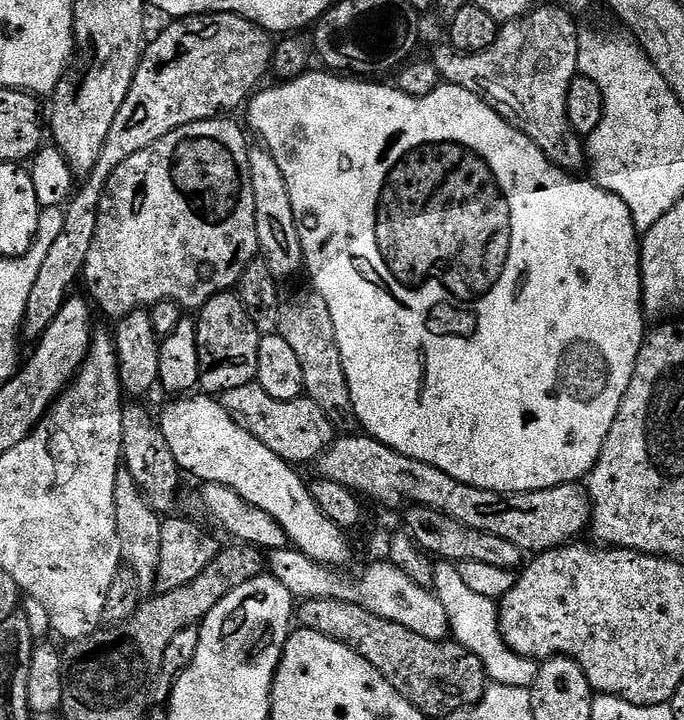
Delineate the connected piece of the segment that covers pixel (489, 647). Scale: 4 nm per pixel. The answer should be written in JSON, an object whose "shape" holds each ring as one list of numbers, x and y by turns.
{"shape":[[440,562,432,569,431,587,447,608,448,618,454,631,454,638,466,650,470,650,484,664,484,669,492,684,505,684,531,689,538,678,540,664,535,659,520,656,504,639,500,629,500,609,497,601,482,598,475,590,470,590,462,580,459,567,452,562]]}

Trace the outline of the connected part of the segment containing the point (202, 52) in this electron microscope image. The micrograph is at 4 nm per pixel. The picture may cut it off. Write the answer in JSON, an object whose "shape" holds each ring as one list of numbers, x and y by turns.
{"shape":[[208,12,204,16,182,16,173,19,147,45,138,70,134,74,130,94,126,102,122,102,122,110,118,110,118,118,114,118,110,134,106,134,106,146,102,146,98,162,92,167,91,172,87,173,85,180,88,181,81,188,79,185,78,191,69,199,64,214,64,232,58,234,54,246,50,246,50,251,46,254,46,262,42,262,42,270,38,270,38,282,34,282,34,287,30,290,30,302,26,302,26,314,22,325,23,339,32,340,31,342,41,340,46,330,50,330,50,322,58,318,64,301,69,299,73,291,72,283,76,279,78,281,81,279,86,266,86,254,90,254,90,242,94,242,100,203,114,170,118,170,118,166,122,166,126,158,134,158,138,150,154,146,154,142,166,138,166,134,182,126,199,120,215,120,221,114,232,114,240,103,241,107,265,83,264,75,267,77,272,71,273,47,273,37,266,29,233,12]]}

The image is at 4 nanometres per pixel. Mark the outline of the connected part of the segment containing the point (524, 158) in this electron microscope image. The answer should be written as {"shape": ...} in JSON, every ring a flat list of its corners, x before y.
{"shape":[[309,70,309,71,307,71,307,72,305,72,305,73,304,73,304,75,302,75,302,76,299,76,299,77,298,77,298,78,294,78,294,79,293,79,293,80,286,80,286,81,283,81,283,82,280,82,280,83,277,83,277,85,278,85,278,86,277,86,277,88,268,88,268,87,265,87,265,88,264,88,264,89,263,89,263,90,260,90,260,91,257,91,257,92,256,92,256,93,255,93,255,95,253,95,253,96,252,96,252,97,251,97,251,99,249,99,249,100,248,100,248,101,247,101,247,104,246,104,246,109,247,109,247,108,248,108,248,124,249,124,249,125,248,125,248,124,247,124,247,127,248,127,248,128,249,128,249,129,251,129,251,128,250,128,250,127,252,127,252,128,253,128,253,130,254,130,254,131,256,131,256,132,257,132,257,134,258,134,258,135,260,135,260,140,261,140,261,142,259,142,259,143,260,143,260,144,261,144,261,145,263,145,263,147,264,147,264,148,265,148,265,149,266,149,266,151,267,151,267,152,268,152,268,153,269,153,269,155,271,155,271,156,273,156,273,158,274,158,274,159,276,159,276,162,277,162,277,164,278,164,278,166,279,166,279,167,280,167,280,168,281,168,281,172,282,172,282,178,286,178,286,186,287,186,287,187,288,187,288,193,289,193,289,194,290,194,290,206,294,206,294,218,295,218,295,219,296,219,296,225,297,225,297,226,298,226,298,234,299,234,299,235,300,235,300,241,301,241,301,242,302,242,302,246,303,246,303,247,304,247,304,259,305,259,305,261,306,261,306,272,309,272,309,274,310,274,310,275,312,275,312,284,311,284,311,287,312,287,312,288,313,288,313,289,315,289,315,291,318,291,318,292,320,292,320,293,321,293,321,294,322,294,322,298,326,298,326,306,330,306,330,318,334,318,334,330,335,330,335,331,336,331,336,337,337,337,337,338,338,338,338,350,339,350,339,351,340,351,340,353,341,353,341,354,342,354,342,370,346,370,346,382,347,382,347,383,348,383,348,385,349,385,349,386,350,386,350,398,351,398,351,399,352,399,352,401,353,401,353,402,354,402,354,410,355,410,355,411,356,411,356,413,357,413,357,414,358,414,358,418,359,418,359,419,360,419,360,428,361,428,361,429,363,429,363,431,364,431,364,432,365,432,365,433,367,433,367,435,369,435,369,436,373,436,373,437,374,437,374,439,375,439,375,440,380,440,380,441,382,441,382,442,383,442,383,444,384,444,384,445,386,445,386,447,388,447,388,448,392,448,392,449,394,449,394,451,396,451,396,452,401,452,401,453,402,453,402,455,403,455,403,456,409,456,409,457,410,457,410,458,414,458,414,459,415,459,415,460,417,460,417,461,418,461,418,462,426,462,426,463,427,463,427,464,429,464,429,465,430,465,430,466,434,466,434,467,435,467,435,468,437,468,437,469,438,469,438,470,442,470,442,471,443,471,443,472,445,472,445,473,446,473,446,474,450,474,450,478,454,478,454,479,455,479,455,480,457,480,457,481,458,481,458,482,466,482,466,483,467,483,467,484,469,484,469,485,470,485,470,486,478,486,478,487,479,487,479,488,481,488,481,489,482,489,482,490,490,490,490,491,491,491,491,492,510,492,510,493,513,493,513,492,541,492,541,491,542,491,542,490,546,490,546,489,547,489,547,488,553,488,553,487,554,487,554,486,562,486,562,485,563,485,563,484,575,484,575,483,577,483,577,482,580,482,580,481,583,481,583,480,584,480,584,479,585,479,585,477,587,477,587,476,588,476,588,475,589,475,589,473,591,473,591,470,592,470,592,468,593,468,593,467,594,467,594,465,596,465,596,460,597,460,597,459,598,459,598,458,599,458,599,456,600,456,600,451,601,451,601,450,602,450,602,446,603,446,603,445,604,445,604,443,605,443,605,442,606,442,606,434,610,434,610,426,614,426,614,418,615,418,615,417,616,417,616,415,617,415,617,414,618,414,618,410,619,410,619,409,620,409,620,407,621,407,621,406,622,406,622,398,623,398,623,397,624,397,624,395,625,395,625,394,626,394,626,390,627,390,627,389,628,389,628,387,629,387,629,386,630,386,630,382,631,382,631,381,632,381,632,375,633,375,633,374,634,374,634,366,635,366,635,365,636,365,636,359,637,359,637,358,638,358,638,354,639,354,639,353,640,353,640,347,642,347,642,346,643,346,643,344,644,344,644,337,645,337,645,335,646,335,646,327,645,327,645,328,644,328,644,324,645,324,645,325,646,325,646,317,645,317,645,314,644,314,644,283,643,283,643,282,642,282,642,278,641,278,641,277,640,277,640,250,641,250,641,247,642,247,642,240,641,240,641,237,640,237,640,236,639,236,639,235,638,235,638,233,637,233,637,231,636,231,636,223,635,223,635,222,634,222,634,218,633,218,633,217,632,217,632,215,631,215,631,214,630,214,630,210,629,210,629,209,628,209,628,207,627,207,627,206,626,206,626,202,622,202,622,198,618,198,618,197,617,197,617,196,615,196,615,194,614,194,614,193,612,193,612,192,608,192,608,191,607,191,607,190,606,190,606,189,605,189,605,188,599,188,599,186,598,186,598,185,597,185,597,184,596,184,596,183,595,183,595,182,593,182,593,181,592,181,592,180,591,180,591,179,588,179,588,180,575,180,575,178,574,178,574,177,572,177,572,175,573,175,573,173,572,173,572,172,571,172,571,171,568,171,568,170,565,170,565,169,563,169,563,168,561,168,561,167,560,167,560,165,558,165,558,164,553,164,553,163,552,163,552,161,551,161,551,160,549,160,549,158,548,158,548,155,547,155,547,154,546,154,546,153,545,153,545,152,544,152,544,151,542,151,542,150,541,150,541,149,540,149,540,147,538,147,538,146,537,146,537,144,535,144,535,143,534,143,534,142,530,142,530,138,526,138,526,134,522,134,522,133,521,133,521,132,520,132,520,131,518,131,518,129,516,129,516,128,515,128,515,126,514,126,514,125,513,125,513,124,507,124,507,123,506,123,506,121,504,121,504,120,503,120,503,118,501,118,501,117,500,117,500,115,498,115,498,113,497,113,497,112,495,112,495,111,494,111,494,110,493,110,493,108,492,108,492,107,491,107,491,106,490,106,490,105,489,105,489,104,488,104,488,103,487,103,487,102,486,102,486,101,485,101,485,100,483,100,483,99,482,99,482,98,481,98,481,97,480,97,480,96,476,96,476,95,474,95,474,94,473,94,473,92,471,92,471,91,470,91,470,90,466,90,466,89,465,89,465,88,463,88,463,87,462,87,462,86,454,86,454,85,453,85,453,84,449,84,449,83,447,83,447,82,444,82,444,83,441,83,441,85,440,85,440,87,439,87,439,88,436,88,436,89,435,89,435,90,433,90,433,91,432,91,432,92,431,92,431,93,430,93,430,94,426,94,426,95,425,95,425,96,411,96,411,95,410,95,410,94,406,94,406,93,405,93,405,92,401,92,401,91,400,91,400,89,399,89,399,88,397,88,397,87,395,87,395,86,393,86,393,85,392,85,392,84,391,84,391,83,388,83,388,84,389,84,389,85,388,85,388,84,372,84,372,83,376,83,376,82,369,82,369,81,368,81,368,80,367,80,367,79,364,79,364,78,345,78,345,77,344,77,344,76,343,76,343,75,340,75,340,74,333,74,333,73,332,73,332,72,331,72,331,71,328,71,328,70,323,70,323,71,324,71,324,72,316,72,316,71,317,71,317,70]]}

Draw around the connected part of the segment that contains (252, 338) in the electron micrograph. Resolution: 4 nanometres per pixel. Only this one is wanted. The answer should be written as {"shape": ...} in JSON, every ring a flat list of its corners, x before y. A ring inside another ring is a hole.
{"shape":[[235,291,220,292,210,302,206,302,199,309,195,317,197,330,198,358,200,359,200,382,199,387,208,394,219,394,226,390,238,390,238,386,246,386,255,381,258,374,258,346,261,334,250,322,250,314,246,306,240,301]]}

